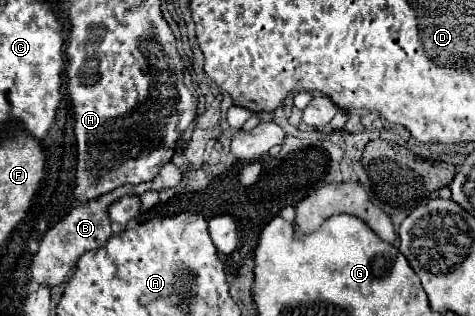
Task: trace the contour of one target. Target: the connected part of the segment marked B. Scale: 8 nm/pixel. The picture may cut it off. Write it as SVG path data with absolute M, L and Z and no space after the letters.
M168 162L160 174L152 180L152 182L146 182L146 184L138 184L138 186L122 186L122 188L116 188L114 192L110 194L104 194L96 200L90 200L86 206L76 206L74 210L70 210L70 214L58 222L54 228L48 230L48 234L42 238L40 242L40 250L36 252L36 256L32 258L32 282L36 284L42 284L42 286L58 286L66 280L66 276L74 270L78 258L88 252L88 250L96 250L96 248L102 248L108 238L112 236L112 226L110 226L110 218L108 218L108 206L118 200L120 196L126 196L126 194L142 194L146 190L162 190L162 188L172 188L176 184L182 182L182 170Z

